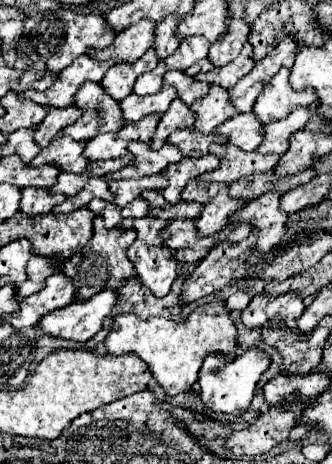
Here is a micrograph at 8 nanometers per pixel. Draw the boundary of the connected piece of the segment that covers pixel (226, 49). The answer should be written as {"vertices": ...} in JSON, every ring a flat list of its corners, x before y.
{"vertices":[[228,20,226,34,220,36,218,44,210,46,208,60,212,62,212,66,214,68,222,68,222,66,230,64,240,54,244,42,248,40,248,34,250,34,250,28,244,26,244,22]]}

